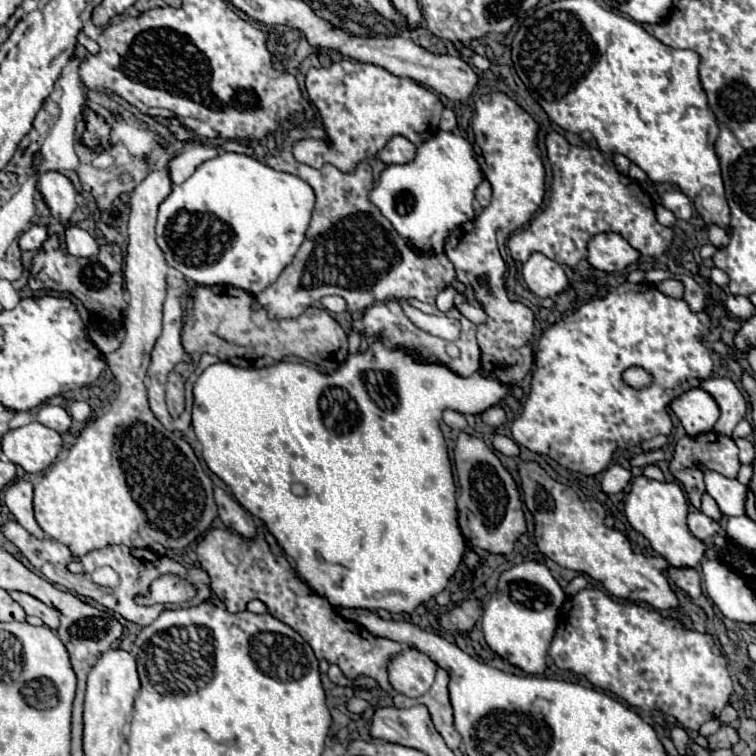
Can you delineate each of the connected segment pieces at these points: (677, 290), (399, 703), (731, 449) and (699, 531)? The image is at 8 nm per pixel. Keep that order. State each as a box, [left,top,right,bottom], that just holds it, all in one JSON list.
[[658,279,684,297],[394,669,460,749],[692,433,740,477],[688,511,720,541]]

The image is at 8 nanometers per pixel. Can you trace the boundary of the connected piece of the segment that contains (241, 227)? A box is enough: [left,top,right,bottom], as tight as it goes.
[156,153,314,295]

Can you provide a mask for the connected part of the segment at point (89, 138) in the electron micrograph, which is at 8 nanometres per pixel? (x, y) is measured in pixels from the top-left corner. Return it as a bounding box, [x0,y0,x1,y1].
[84,109,110,147]

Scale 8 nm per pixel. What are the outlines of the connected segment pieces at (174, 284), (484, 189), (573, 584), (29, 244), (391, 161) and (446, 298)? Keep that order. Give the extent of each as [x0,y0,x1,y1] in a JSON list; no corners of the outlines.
[[148,279,192,433],[476,181,492,207],[564,574,587,596],[20,225,48,251],[378,137,416,165],[436,287,457,311]]

